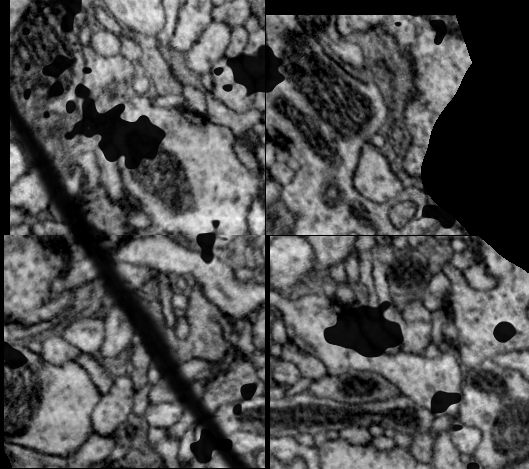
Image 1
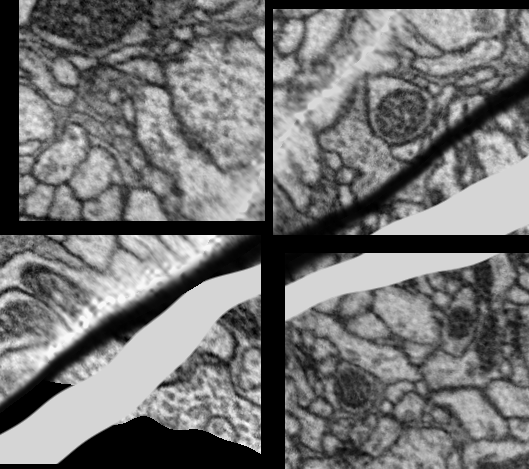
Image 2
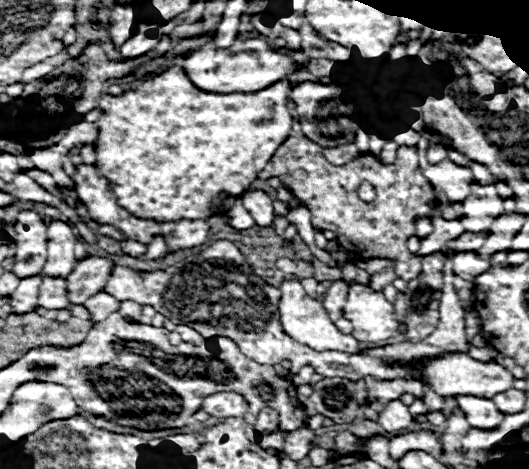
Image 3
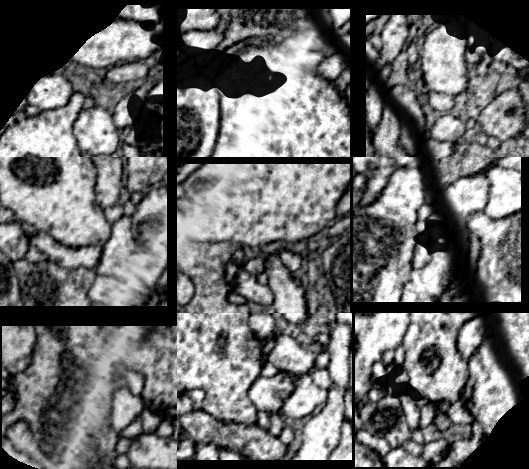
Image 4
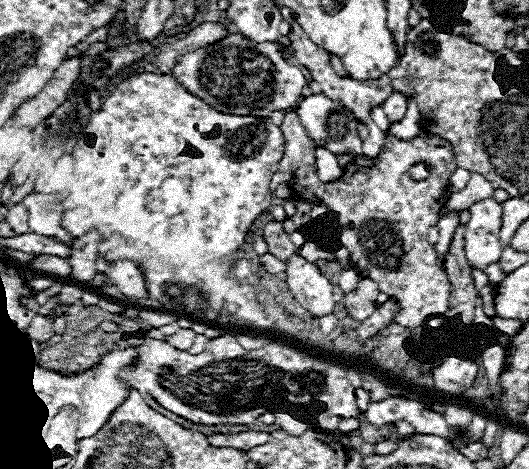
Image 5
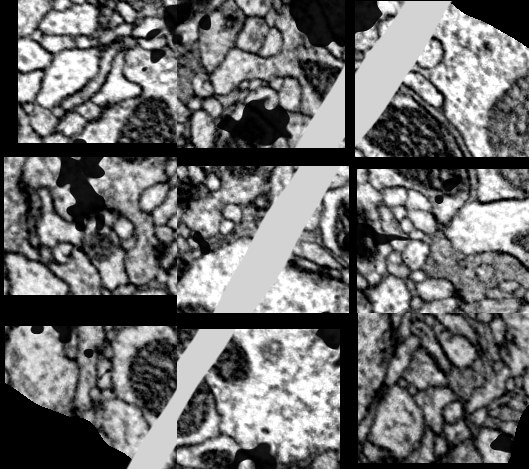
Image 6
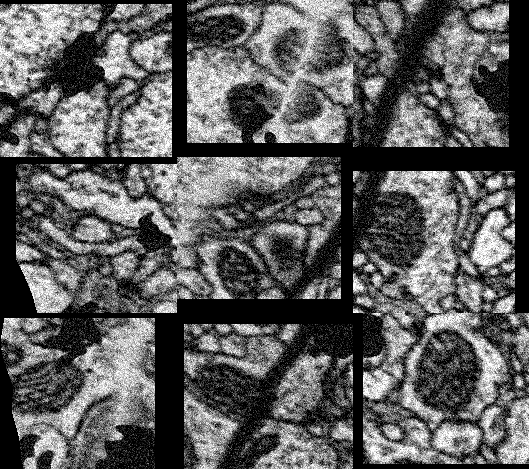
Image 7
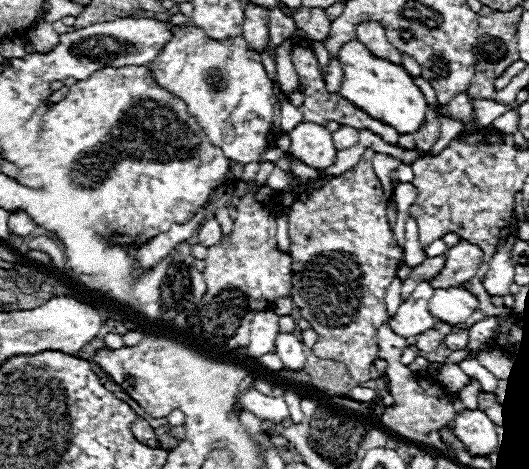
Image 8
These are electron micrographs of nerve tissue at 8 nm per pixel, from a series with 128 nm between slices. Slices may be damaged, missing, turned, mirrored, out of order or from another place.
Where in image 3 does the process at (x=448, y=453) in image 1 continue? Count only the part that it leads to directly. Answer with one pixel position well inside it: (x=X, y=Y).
(x=455, y=374)

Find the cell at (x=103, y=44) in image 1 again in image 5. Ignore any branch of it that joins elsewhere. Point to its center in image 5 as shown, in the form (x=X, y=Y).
(x=17, y=218)

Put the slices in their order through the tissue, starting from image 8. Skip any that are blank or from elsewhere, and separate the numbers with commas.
8, 7, 6, 5, 4, 3, 2, 1

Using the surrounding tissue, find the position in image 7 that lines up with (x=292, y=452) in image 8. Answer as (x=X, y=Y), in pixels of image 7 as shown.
(x=397, y=419)

